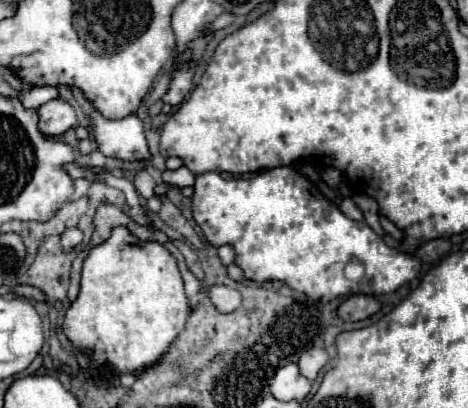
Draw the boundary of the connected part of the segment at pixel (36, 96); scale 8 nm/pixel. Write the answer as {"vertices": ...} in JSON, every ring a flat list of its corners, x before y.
{"vertices":[[44,86,44,88,30,88,30,90,20,90,16,94,16,98,22,102,24,108,40,108,42,104,50,102,50,100,56,100,56,98,62,98,60,90,56,86]]}

